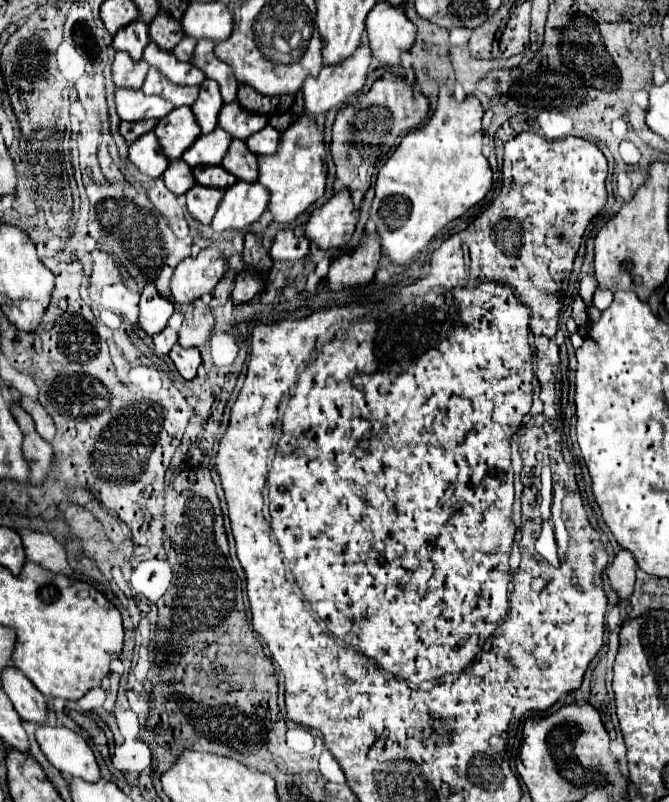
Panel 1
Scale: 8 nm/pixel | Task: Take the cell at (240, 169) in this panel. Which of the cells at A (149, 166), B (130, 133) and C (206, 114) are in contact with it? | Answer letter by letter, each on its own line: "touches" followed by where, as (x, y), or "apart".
A: apart
B: apart
C: apart

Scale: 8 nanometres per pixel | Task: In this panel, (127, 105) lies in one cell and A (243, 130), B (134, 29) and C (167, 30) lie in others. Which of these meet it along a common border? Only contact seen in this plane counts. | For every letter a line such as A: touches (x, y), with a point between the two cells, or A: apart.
A: apart
B: apart
C: apart

